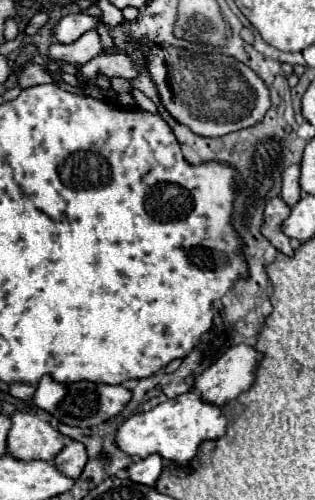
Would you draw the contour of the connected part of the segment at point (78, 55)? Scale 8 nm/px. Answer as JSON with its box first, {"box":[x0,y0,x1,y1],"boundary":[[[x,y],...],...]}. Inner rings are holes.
{"box":[48,29,102,67],"boundary":[[[96,29],[86,31],[74,43],[68,43],[68,45],[54,43],[50,45],[50,51],[48,51],[52,59],[62,61],[62,63],[72,63],[76,67],[88,63],[100,53],[102,53],[102,43],[100,43],[100,33]]]}

